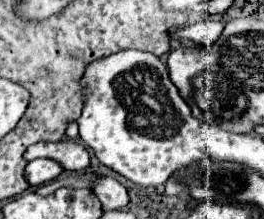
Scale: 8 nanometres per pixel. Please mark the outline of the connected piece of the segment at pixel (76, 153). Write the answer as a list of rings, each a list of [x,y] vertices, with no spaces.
[[[62,139],[58,143],[34,143],[24,153],[26,161],[34,161],[38,157],[56,159],[66,171],[82,171],[90,163],[90,155],[86,147],[72,139]]]

